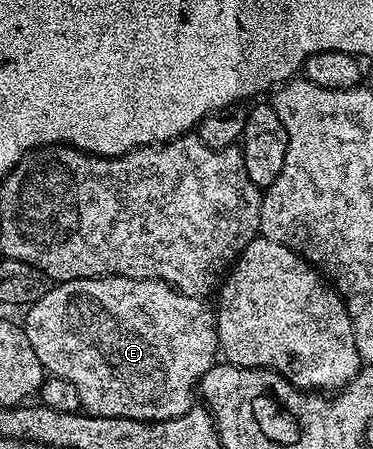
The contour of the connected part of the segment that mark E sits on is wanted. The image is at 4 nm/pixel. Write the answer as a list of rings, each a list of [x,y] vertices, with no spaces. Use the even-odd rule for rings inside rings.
[[[77,278],[51,285],[50,291],[40,296],[40,300],[25,307],[24,329],[28,336],[28,344],[32,344],[32,352],[36,352],[36,360],[40,360],[43,371],[55,378],[68,380],[68,384],[76,388],[76,396],[80,396],[80,407],[85,413],[141,422],[167,422],[176,416],[184,416],[184,412],[188,412],[190,407],[195,405],[196,391],[199,389],[204,372],[215,366],[219,357],[218,319],[211,303],[210,306],[208,303],[209,301],[188,296],[167,282],[155,278]]]

